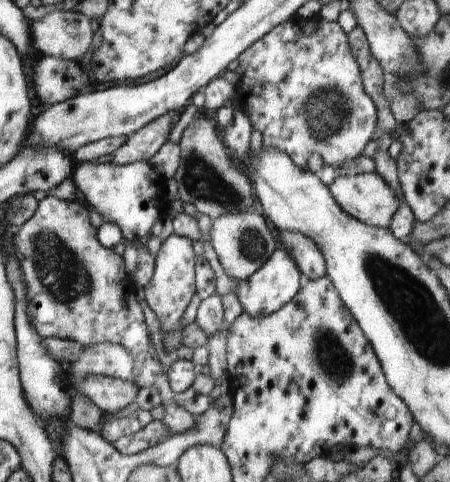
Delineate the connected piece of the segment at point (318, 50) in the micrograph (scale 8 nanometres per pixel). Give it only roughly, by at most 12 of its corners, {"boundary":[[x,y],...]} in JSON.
{"boundary":[[294,14],[240,54],[264,148],[337,170],[377,106],[338,21]]}

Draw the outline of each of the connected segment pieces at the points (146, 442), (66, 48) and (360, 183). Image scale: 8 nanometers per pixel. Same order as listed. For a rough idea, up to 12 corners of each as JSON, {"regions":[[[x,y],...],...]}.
{"regions":[[[152,420],[130,437],[113,442],[123,455],[135,455],[169,437],[162,420]],[[78,10],[30,21],[31,46],[76,61],[94,38]],[[376,172],[336,176],[345,213],[388,228],[402,205]]]}

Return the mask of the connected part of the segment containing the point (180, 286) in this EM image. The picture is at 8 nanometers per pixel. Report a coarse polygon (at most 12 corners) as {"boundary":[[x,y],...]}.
{"boundary":[[172,233],[155,257],[145,300],[172,354],[195,292],[192,240]]}

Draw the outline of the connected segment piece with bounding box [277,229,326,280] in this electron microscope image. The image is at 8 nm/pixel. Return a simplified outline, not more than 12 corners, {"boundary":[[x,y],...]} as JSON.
{"boundary":[[278,229],[279,244],[309,280],[326,274],[321,250],[301,232]]}

